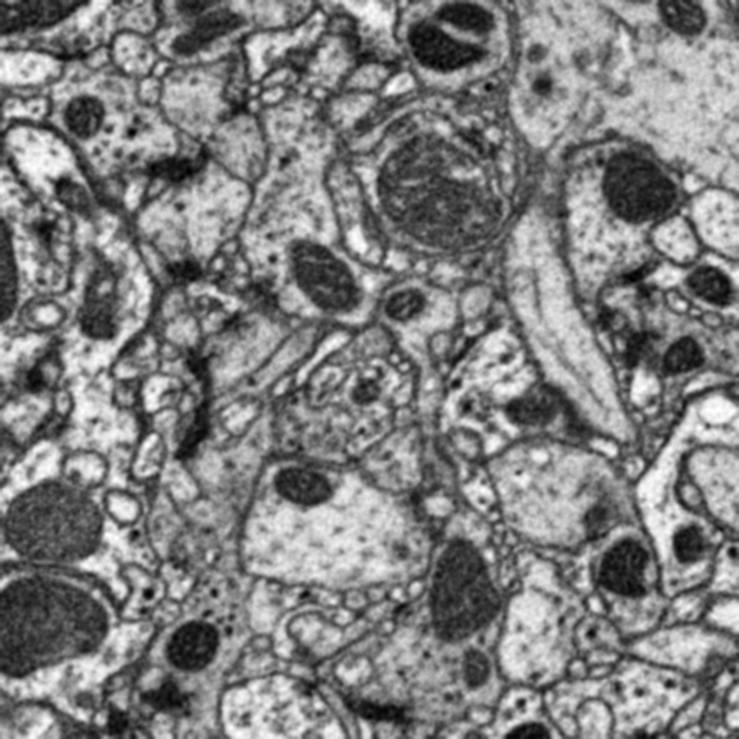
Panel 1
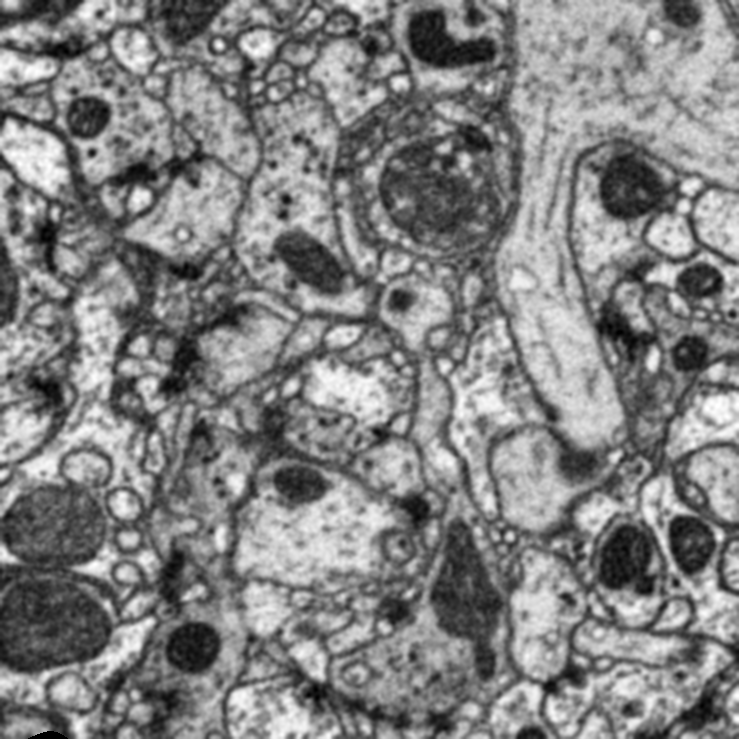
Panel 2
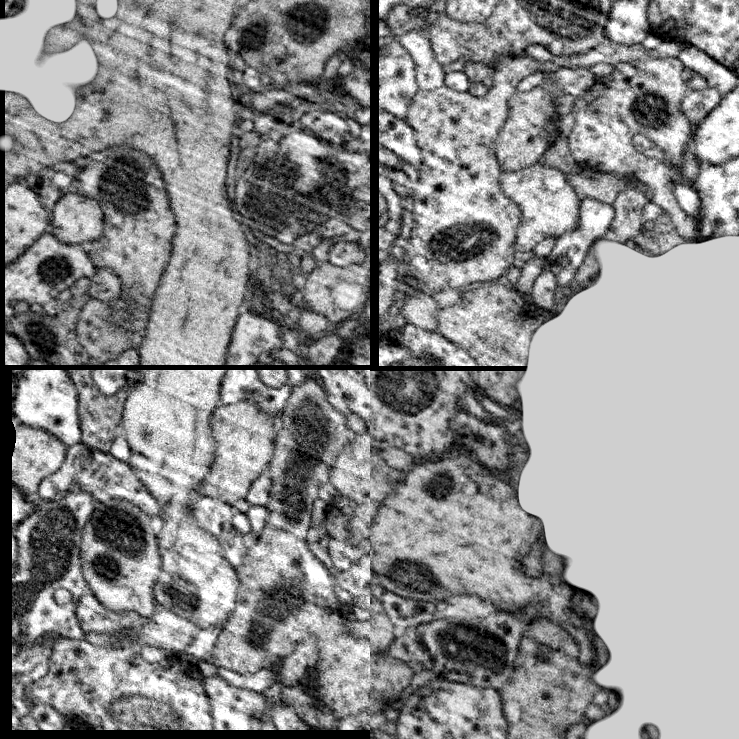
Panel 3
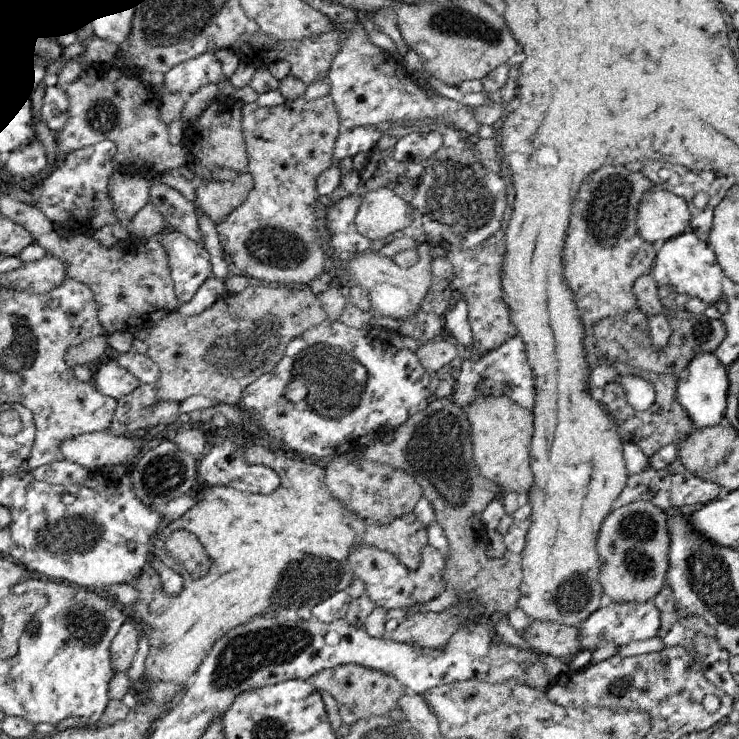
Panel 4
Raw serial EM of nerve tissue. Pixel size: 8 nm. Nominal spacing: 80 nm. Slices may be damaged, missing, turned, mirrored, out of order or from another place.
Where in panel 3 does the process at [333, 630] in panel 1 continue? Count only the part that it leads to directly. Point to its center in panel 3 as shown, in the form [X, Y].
[374, 636]

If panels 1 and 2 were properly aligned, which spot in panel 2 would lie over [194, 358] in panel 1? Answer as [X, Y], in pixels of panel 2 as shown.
[194, 358]

